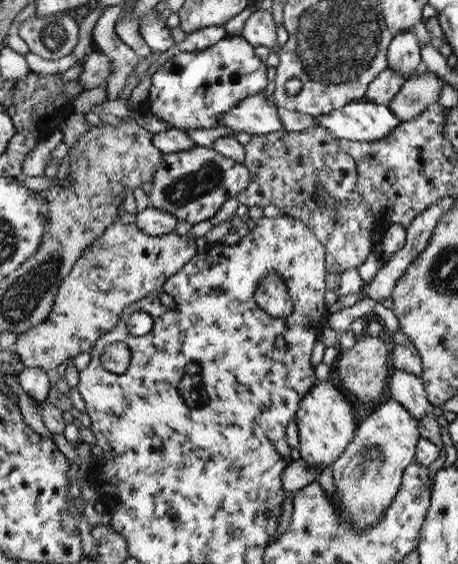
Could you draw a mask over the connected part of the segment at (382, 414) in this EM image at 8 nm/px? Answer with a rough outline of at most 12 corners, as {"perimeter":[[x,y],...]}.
{"perimeter":[[390,399],[331,464],[357,530],[381,522],[415,461],[416,416]]}

